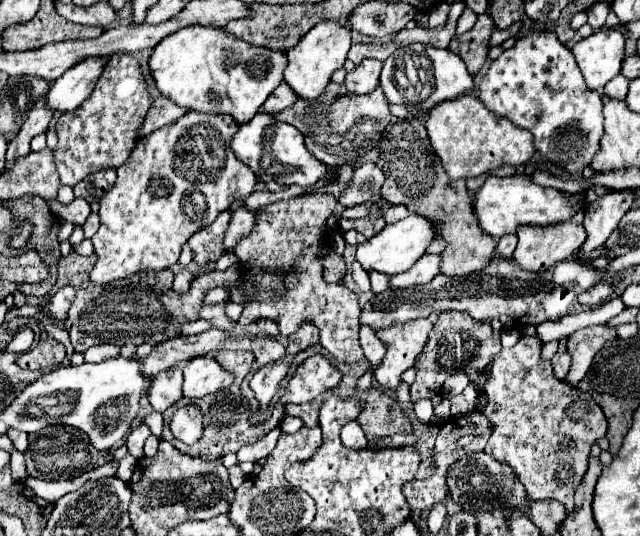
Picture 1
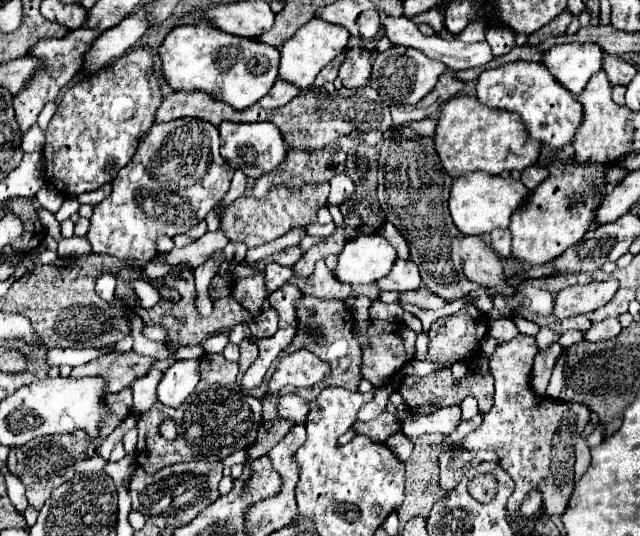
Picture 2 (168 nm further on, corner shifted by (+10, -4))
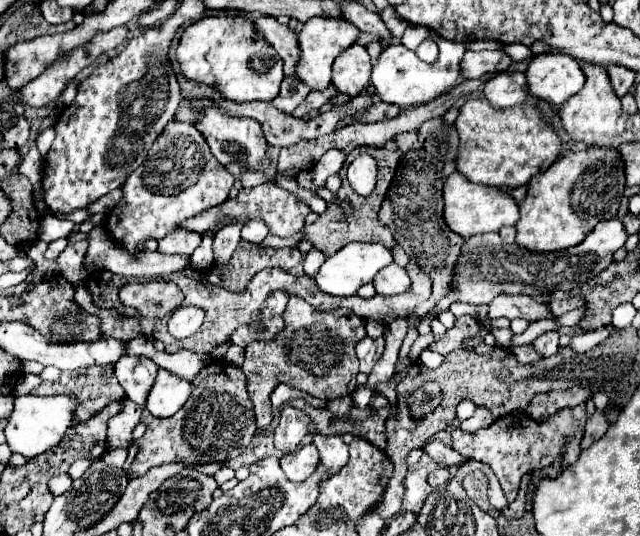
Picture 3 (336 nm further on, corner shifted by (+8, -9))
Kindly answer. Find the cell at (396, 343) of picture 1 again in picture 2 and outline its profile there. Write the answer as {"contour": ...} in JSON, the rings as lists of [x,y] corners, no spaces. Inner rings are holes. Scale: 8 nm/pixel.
{"contour":[[[372,320],[366,336],[368,348],[362,350],[360,370],[374,388],[380,388],[390,376],[394,376],[406,362],[414,358],[416,334],[402,322]]]}

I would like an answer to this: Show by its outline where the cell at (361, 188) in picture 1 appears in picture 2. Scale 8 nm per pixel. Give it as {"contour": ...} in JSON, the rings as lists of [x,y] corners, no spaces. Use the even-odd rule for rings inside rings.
{"contour":[[[346,174],[334,176],[334,178],[330,180],[330,186],[332,186],[332,190],[330,190],[328,202],[330,202],[330,204],[336,204],[336,206],[338,206],[340,202],[344,202],[344,198],[348,198],[348,194],[352,194],[352,190],[356,190],[354,182],[352,182]]]}

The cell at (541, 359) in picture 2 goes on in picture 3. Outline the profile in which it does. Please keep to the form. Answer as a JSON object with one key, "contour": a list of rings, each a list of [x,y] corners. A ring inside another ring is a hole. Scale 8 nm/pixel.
{"contour":[[[546,331],[538,339],[534,339],[534,349],[546,357],[546,355],[556,355],[558,353],[558,331]]]}

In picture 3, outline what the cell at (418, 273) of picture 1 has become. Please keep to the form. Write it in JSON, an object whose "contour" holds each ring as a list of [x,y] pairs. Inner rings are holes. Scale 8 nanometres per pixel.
{"contour":[[[390,263],[374,277],[374,287],[378,293],[404,293],[410,289],[410,277],[404,267]]]}

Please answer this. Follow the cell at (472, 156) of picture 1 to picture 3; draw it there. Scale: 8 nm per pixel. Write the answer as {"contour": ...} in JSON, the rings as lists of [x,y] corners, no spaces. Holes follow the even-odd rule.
{"contour":[[[470,99],[462,103],[454,127],[460,139],[458,159],[454,161],[456,171],[462,173],[472,183],[482,183],[482,185],[492,185],[492,187],[526,185],[538,171],[548,169],[558,159],[558,153],[560,153],[560,141],[552,125],[542,121],[540,111],[532,103],[524,103],[518,107],[508,107],[508,109],[494,109],[486,99]]]}

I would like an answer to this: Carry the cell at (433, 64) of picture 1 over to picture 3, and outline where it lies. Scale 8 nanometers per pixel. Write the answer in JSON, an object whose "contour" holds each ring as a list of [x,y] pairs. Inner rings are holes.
{"contour":[[[442,39],[442,53],[440,53],[438,61],[426,63],[426,61],[420,61],[414,51],[406,49],[398,41],[394,41],[390,47],[386,47],[382,51],[382,55],[378,57],[378,61],[376,61],[374,69],[372,69],[376,95],[380,97],[380,101],[394,103],[398,107],[412,107],[412,105],[428,103],[434,97],[450,91],[456,85],[456,81],[460,77],[458,63],[460,63],[464,51],[466,51],[464,43]]]}

